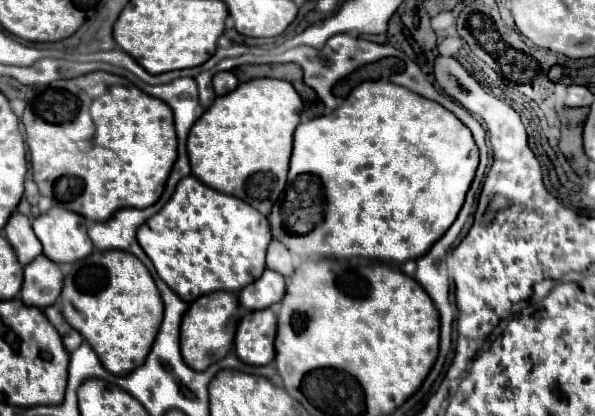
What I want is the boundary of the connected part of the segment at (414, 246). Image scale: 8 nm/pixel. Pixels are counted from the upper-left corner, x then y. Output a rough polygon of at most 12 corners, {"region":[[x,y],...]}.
{"region":[[389,79],[300,123],[308,257],[418,259],[478,167],[470,129]]}

